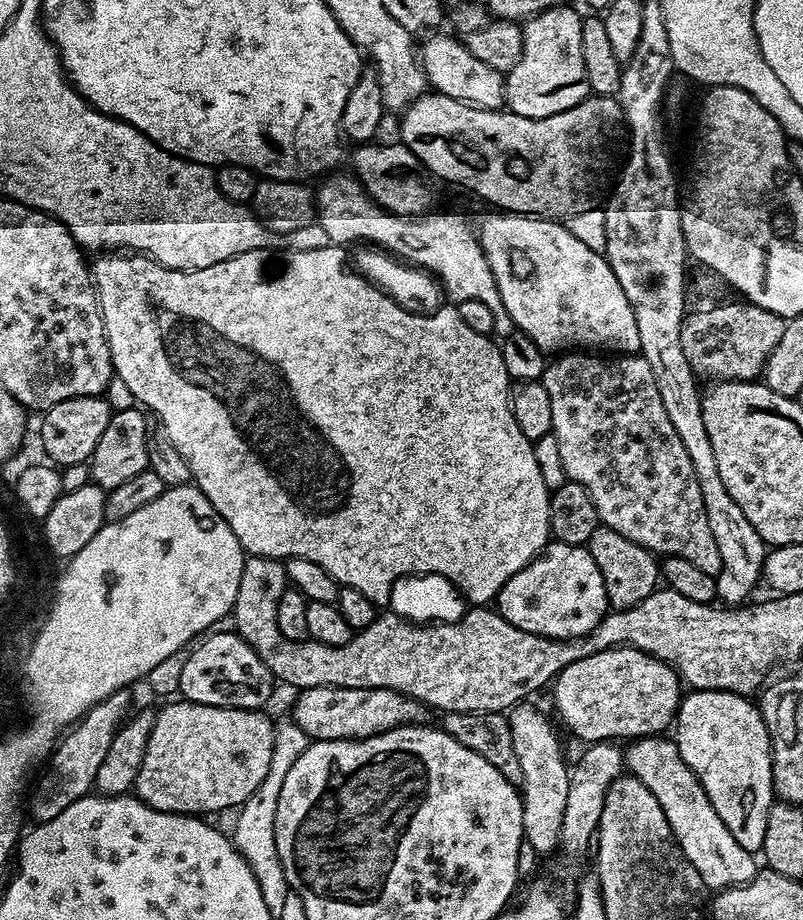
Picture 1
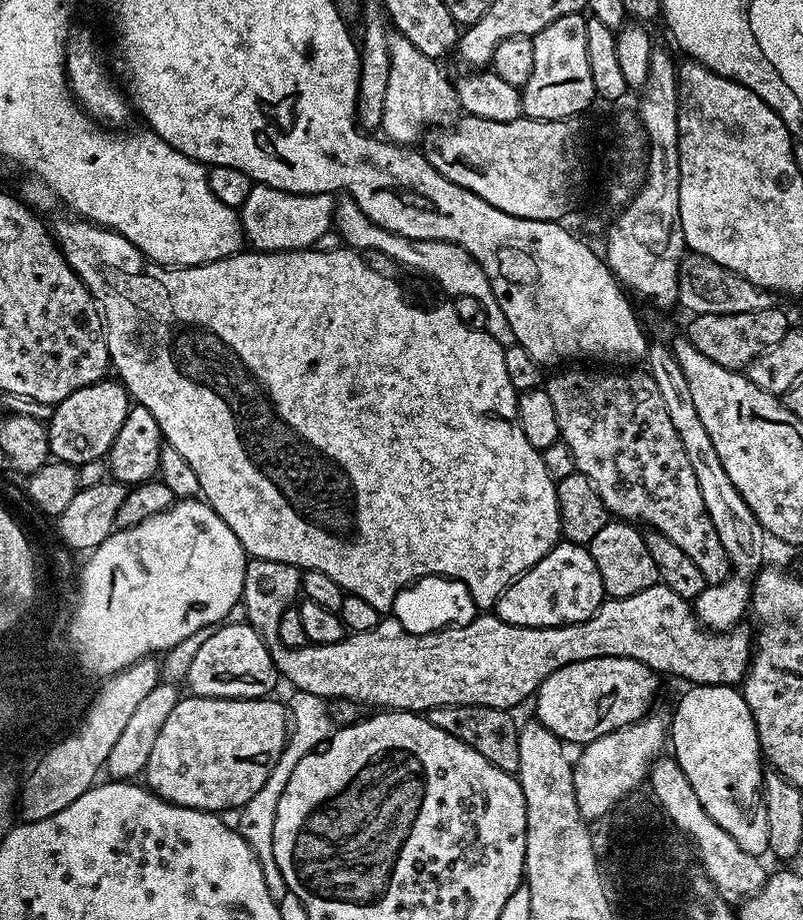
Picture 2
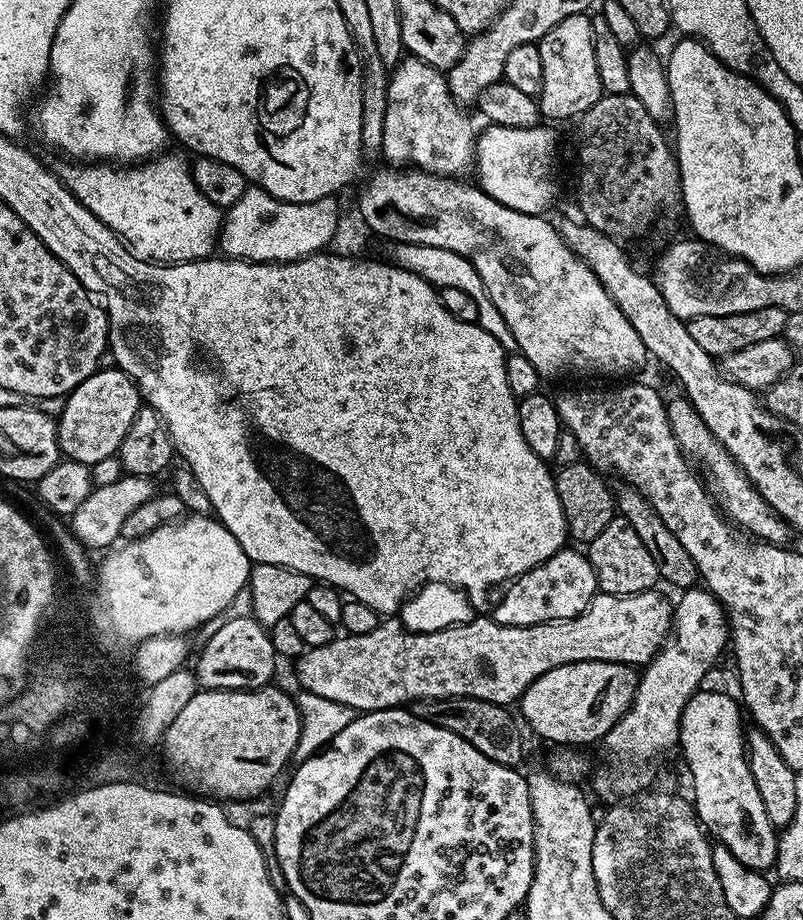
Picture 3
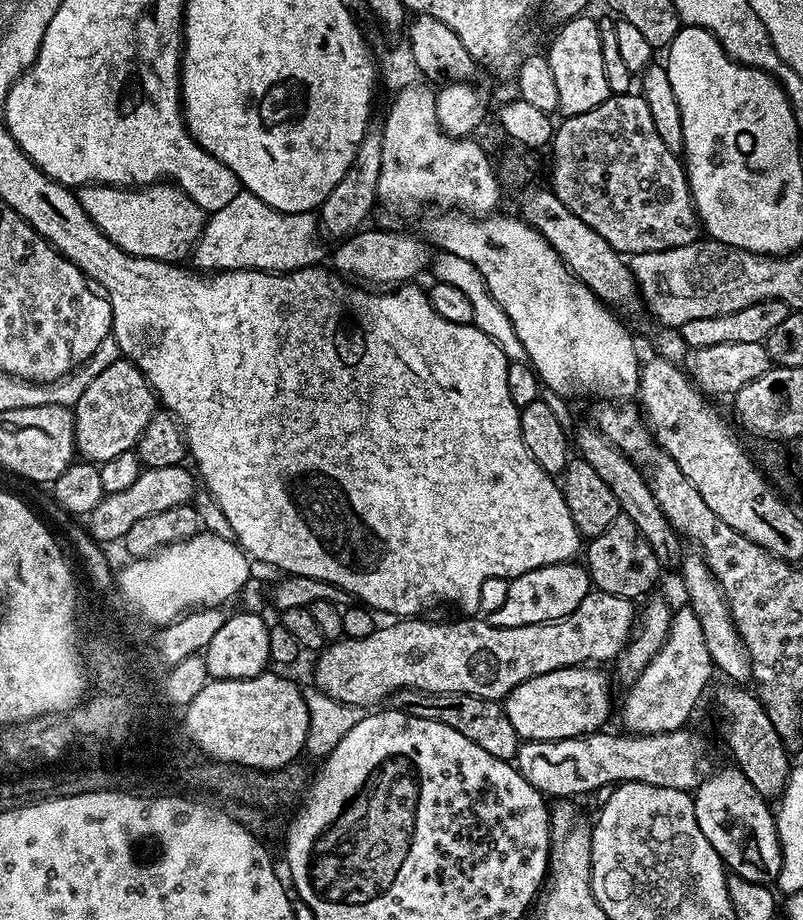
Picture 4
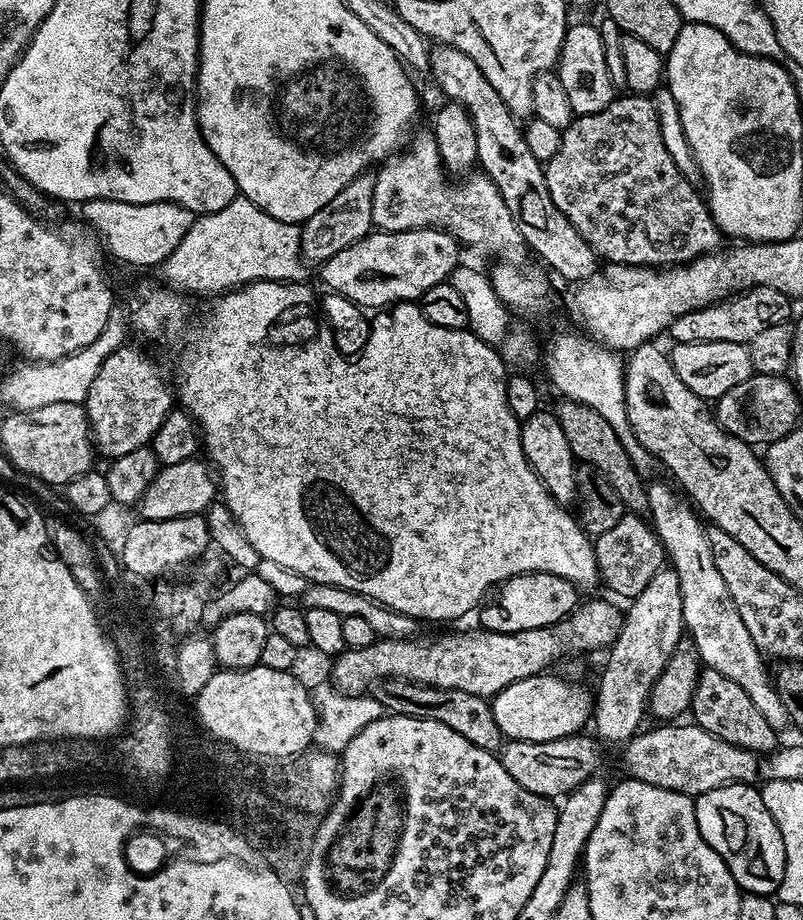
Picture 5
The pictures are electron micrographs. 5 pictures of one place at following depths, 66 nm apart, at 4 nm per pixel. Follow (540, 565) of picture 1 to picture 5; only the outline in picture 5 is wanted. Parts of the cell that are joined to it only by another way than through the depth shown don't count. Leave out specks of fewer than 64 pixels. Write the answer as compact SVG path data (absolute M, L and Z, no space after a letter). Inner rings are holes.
M527 572L521 576L511 576L499 585L499 592L500 597L493 604L485 603L479 609L479 627L485 632L521 632L548 628L572 615L578 607L577 585L571 584L566 578L560 578L558 574Z

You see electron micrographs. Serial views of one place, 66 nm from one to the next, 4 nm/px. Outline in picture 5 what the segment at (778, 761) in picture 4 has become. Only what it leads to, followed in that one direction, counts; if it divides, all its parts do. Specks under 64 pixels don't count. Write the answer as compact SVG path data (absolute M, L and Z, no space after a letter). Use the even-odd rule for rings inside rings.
M704 668L696 680L690 716L698 727L714 734L714 738L722 738L722 742L730 742L739 748L757 754L771 754L778 747L778 729L766 722L766 717L759 712L758 706L750 702L746 690L742 690L738 682L726 678L726 674L718 674L718 670L713 668Z

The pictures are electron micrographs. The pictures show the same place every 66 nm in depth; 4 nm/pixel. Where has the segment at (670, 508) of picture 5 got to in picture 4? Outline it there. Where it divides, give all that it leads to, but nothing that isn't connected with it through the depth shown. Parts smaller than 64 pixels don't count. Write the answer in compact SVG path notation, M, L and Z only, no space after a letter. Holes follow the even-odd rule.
M699 554L685 555L678 565L680 580L684 583L684 592L688 595L687 607L692 609L702 626L702 638L706 642L706 650L710 650L710 658L717 673L725 672L729 681L744 686L751 681L752 663L748 657L746 646L736 629L736 621L732 619L732 611L728 609L728 600L724 591L714 578L704 557Z

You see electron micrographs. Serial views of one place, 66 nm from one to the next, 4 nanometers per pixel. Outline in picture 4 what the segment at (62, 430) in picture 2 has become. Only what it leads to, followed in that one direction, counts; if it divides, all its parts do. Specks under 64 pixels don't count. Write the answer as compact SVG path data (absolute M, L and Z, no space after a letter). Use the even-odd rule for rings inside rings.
M117 358L110 366L106 366L106 370L102 370L102 374L98 374L98 378L94 378L94 382L90 382L90 386L86 386L82 398L78 398L74 406L77 453L85 461L99 466L118 454L133 451L140 441L142 430L146 430L150 418L157 411L158 397L148 385L147 378L129 360Z

